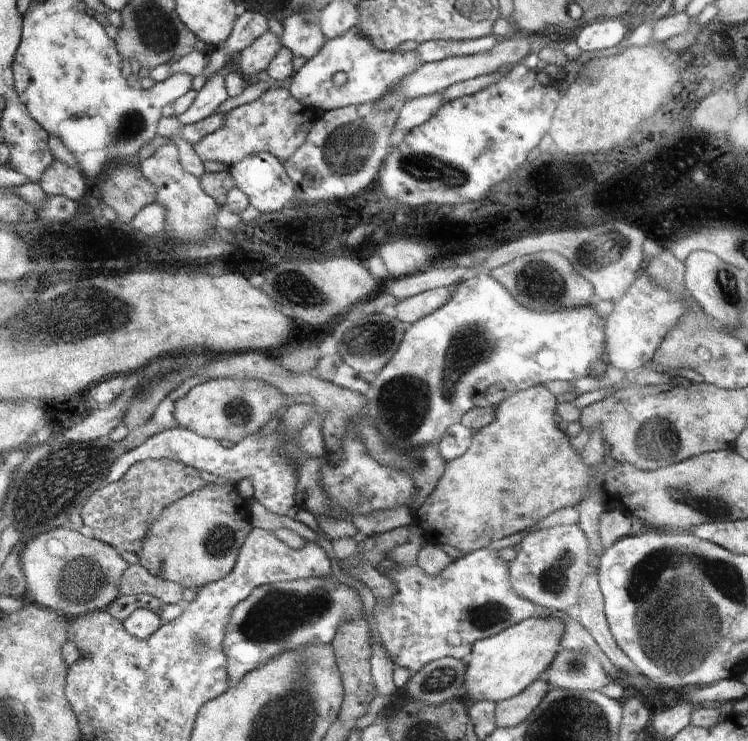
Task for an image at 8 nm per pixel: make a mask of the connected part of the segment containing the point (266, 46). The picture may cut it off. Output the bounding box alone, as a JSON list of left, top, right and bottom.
[238,30,282,81]

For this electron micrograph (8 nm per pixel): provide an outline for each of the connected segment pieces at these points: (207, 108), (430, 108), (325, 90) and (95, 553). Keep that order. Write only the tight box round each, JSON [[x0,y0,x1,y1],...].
[[176,72,228,125],[395,91,450,132],[287,27,424,112],[20,528,124,614]]

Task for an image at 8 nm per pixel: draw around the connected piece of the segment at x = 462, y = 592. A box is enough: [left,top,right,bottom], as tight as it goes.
[373,549,619,676]

